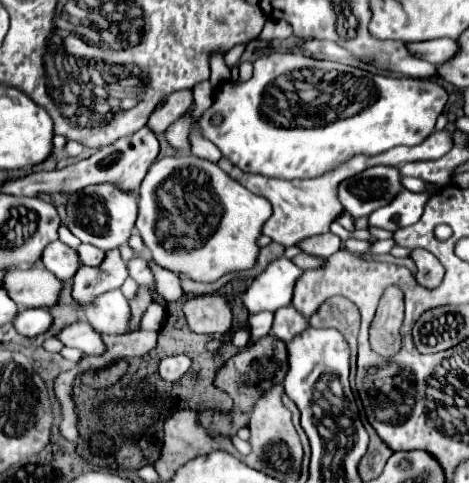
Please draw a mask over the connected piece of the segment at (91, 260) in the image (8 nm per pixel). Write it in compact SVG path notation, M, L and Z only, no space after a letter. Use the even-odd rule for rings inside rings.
M84 243L78 247L78 255L80 255L80 261L84 265L90 265L90 267L98 267L104 261L104 257L106 257L98 247L84 245Z

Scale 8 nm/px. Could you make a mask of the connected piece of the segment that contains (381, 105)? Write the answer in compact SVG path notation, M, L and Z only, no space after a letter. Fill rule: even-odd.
M276 51L254 61L254 75L248 81L222 83L214 93L214 103L200 119L192 119L192 109L188 109L164 131L164 137L174 149L182 151L190 149L190 133L200 129L202 137L210 139L226 159L246 173L278 179L314 179L334 171L354 155L370 157L398 145L414 147L422 143L434 131L436 119L444 111L446 101L446 89L430 79L378 75L360 67L312 59L304 53ZM216 113L224 117L218 127L210 123Z

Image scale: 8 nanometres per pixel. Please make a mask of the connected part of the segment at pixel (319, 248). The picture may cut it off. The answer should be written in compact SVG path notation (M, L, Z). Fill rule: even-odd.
M324 233L324 235L318 235L316 239L306 239L306 243L302 243L300 247L302 247L302 251L306 251L306 253L330 257L330 255L334 255L336 251L340 251L342 241L340 241L340 237L334 235L334 233Z

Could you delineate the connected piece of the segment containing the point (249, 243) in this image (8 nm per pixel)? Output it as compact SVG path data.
M194 155L164 157L150 167L138 195L136 229L156 265L202 283L214 283L232 271L244 271L256 265L260 253L258 237L272 215L272 205L266 197L254 195L228 177L216 163L196 159Z

